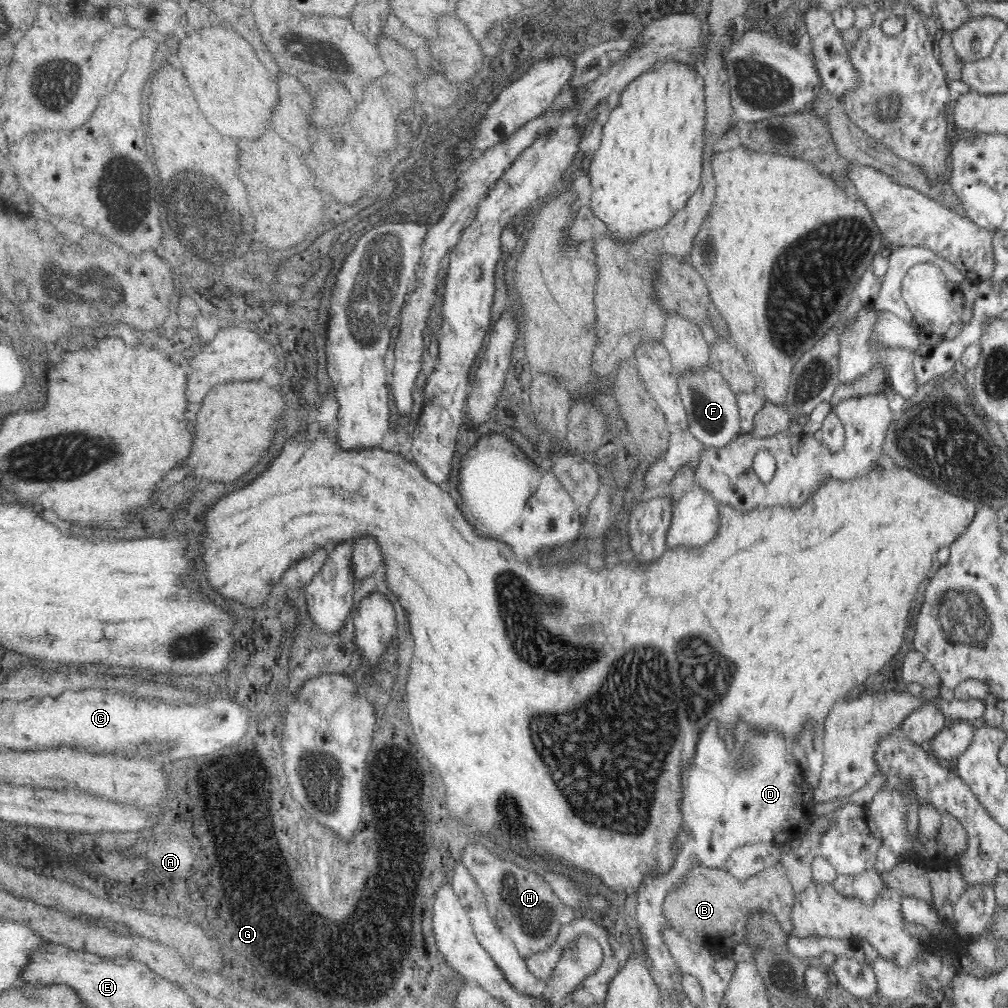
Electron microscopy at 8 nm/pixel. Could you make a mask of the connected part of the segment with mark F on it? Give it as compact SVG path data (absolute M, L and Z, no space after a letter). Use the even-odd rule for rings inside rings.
M706 366L706 372L686 372L686 378L678 380L680 396L686 406L688 432L700 441L706 448L726 447L742 434L740 426L740 411L736 403L736 395L730 389L724 377L711 367Z

